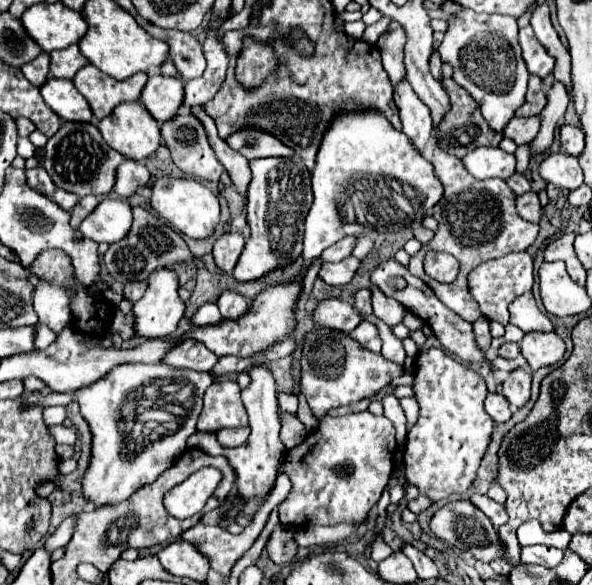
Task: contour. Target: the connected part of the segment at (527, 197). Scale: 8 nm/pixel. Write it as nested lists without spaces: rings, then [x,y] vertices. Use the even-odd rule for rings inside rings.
[[[527,192],[517,196],[517,212],[523,220],[527,222],[539,222],[541,220],[541,204],[539,204],[539,196],[535,192]]]

